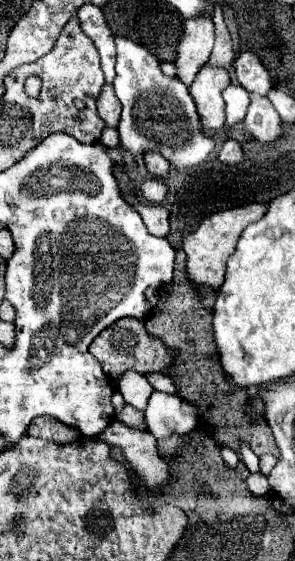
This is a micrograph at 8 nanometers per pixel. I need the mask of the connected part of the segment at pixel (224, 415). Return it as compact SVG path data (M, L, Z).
M182 250L176 252L172 282L164 284L158 290L158 296L160 296L158 306L144 320L144 328L152 338L158 338L168 350L178 352L174 364L170 368L166 368L162 374L166 374L174 380L176 394L180 398L184 398L196 406L198 424L210 430L210 434L218 446L232 448L238 456L240 456L242 442L250 444L250 448L256 456L262 456L262 454L278 456L274 436L272 436L272 430L268 428L268 422L248 424L248 420L240 420L240 416L236 416L236 408L240 408L240 404L244 404L244 400L248 400L248 396L246 396L246 390L240 390L228 382L228 378L224 376L224 372L218 364L218 352L212 344L212 318L210 318L212 312L202 308L196 286L188 284L188 276L184 272L184 252Z

